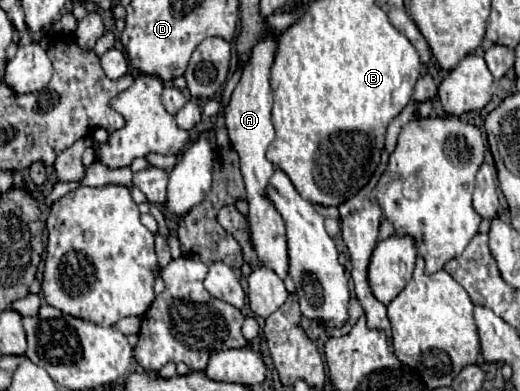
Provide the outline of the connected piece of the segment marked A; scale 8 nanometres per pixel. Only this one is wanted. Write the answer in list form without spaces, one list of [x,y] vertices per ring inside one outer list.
[[[265,39],[255,45],[249,63],[243,69],[241,81],[237,83],[227,107],[225,107],[225,129],[229,131],[231,145],[239,153],[241,159],[241,175],[245,179],[247,189],[247,203],[249,203],[249,225],[251,225],[251,241],[257,251],[257,257],[263,261],[265,267],[273,269],[281,279],[289,271],[289,255],[287,255],[287,233],[283,217],[275,211],[269,195],[267,185],[271,175],[275,173],[273,163],[265,157],[269,143],[275,139],[275,131],[271,125],[271,87],[269,87],[269,69],[275,57],[277,41]]]

